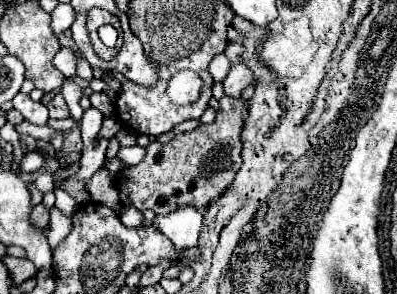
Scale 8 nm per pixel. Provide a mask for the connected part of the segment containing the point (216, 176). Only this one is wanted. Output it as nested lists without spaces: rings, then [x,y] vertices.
[[[227,95],[219,99],[219,105],[221,111],[213,123],[199,125],[189,133],[175,135],[169,145],[161,145],[157,141],[147,145],[145,159],[119,175],[119,181],[123,181],[123,189],[119,189],[123,205],[131,205],[139,211],[153,209],[157,215],[165,215],[175,211],[179,205],[207,207],[217,197],[221,197],[241,167],[239,135],[247,107],[241,99]]]

